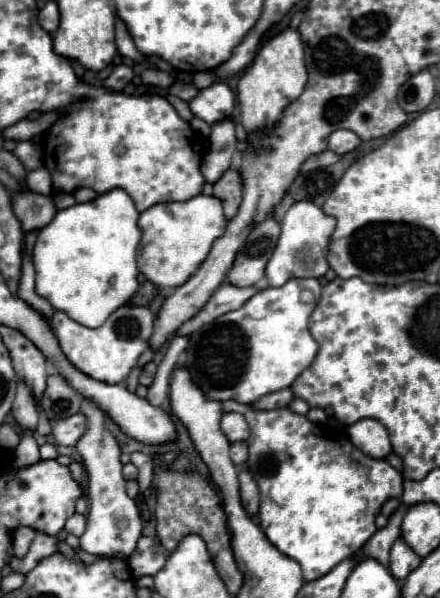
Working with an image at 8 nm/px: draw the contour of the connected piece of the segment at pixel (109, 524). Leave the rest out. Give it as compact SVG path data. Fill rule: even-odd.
M83 400L81 412L87 416L87 432L77 442L77 452L83 458L83 464L89 474L89 522L83 532L81 550L89 554L99 556L119 556L129 558L133 554L133 548L137 548L137 540L143 532L143 520L139 514L139 508L135 500L131 500L125 492L125 478L121 472L121 460L119 460L119 444L111 436L111 432L105 428L105 414L91 402Z

